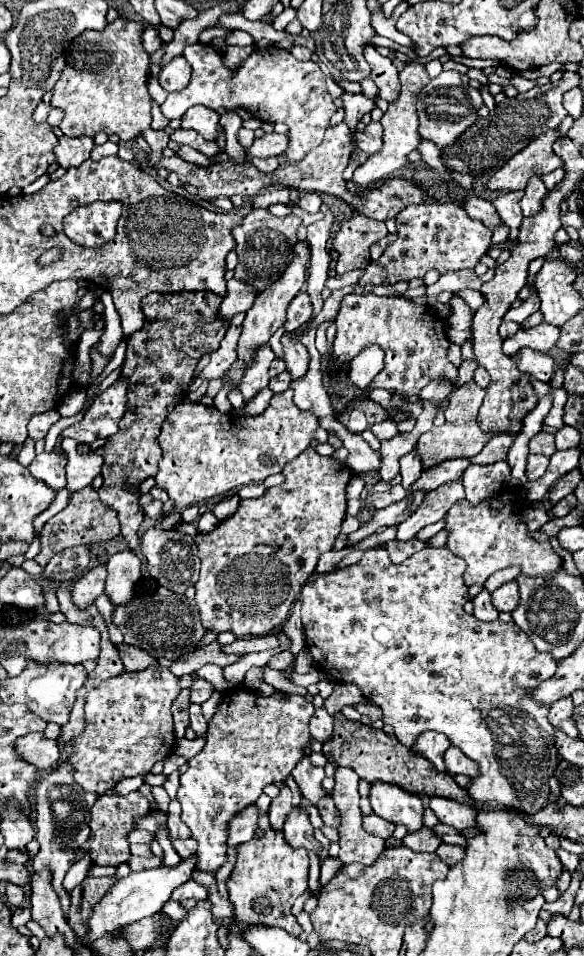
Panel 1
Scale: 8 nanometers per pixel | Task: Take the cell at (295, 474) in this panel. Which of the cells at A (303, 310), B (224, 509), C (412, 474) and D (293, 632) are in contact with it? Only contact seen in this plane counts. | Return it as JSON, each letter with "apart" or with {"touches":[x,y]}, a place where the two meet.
{"A":"apart","B":{"touches":[233,513]},"C":"apart","D":{"touches":[289,612]}}

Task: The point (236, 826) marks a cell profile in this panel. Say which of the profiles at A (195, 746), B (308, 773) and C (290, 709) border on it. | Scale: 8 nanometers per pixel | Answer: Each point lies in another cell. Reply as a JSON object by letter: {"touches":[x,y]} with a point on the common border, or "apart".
{"A":"apart","B":"apart","C":{"touches":[232,818]}}

